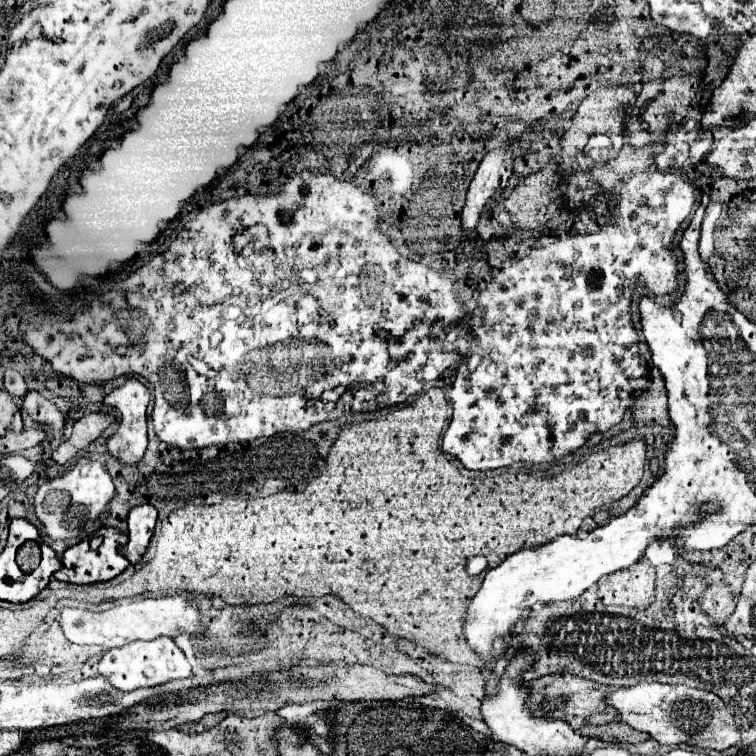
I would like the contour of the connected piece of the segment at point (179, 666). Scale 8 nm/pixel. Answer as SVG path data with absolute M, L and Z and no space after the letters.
M157 638L153 642L131 642L123 648L113 648L109 650L101 662L99 662L99 672L109 680L111 686L115 686L121 692L131 692L137 688L151 688L151 686L161 686L171 680L183 680L191 676L191 664L187 662L185 654L177 648L177 644L171 638Z

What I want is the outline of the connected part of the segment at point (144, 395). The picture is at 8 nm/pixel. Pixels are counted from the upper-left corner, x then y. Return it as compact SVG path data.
M131 378L123 386L113 390L109 396L105 396L105 404L113 406L121 416L117 432L107 440L109 454L115 456L119 462L133 466L143 458L143 454L147 450L147 418L145 418L145 410L147 410L147 404L149 404L149 390L139 380Z

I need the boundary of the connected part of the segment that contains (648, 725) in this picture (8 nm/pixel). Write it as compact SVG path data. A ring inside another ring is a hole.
M639 682L609 692L605 702L613 706L621 722L639 732L647 732L659 744L689 744L707 750L725 750L739 744L741 734L735 718L723 706L723 700L713 692L689 686L673 686L661 682Z

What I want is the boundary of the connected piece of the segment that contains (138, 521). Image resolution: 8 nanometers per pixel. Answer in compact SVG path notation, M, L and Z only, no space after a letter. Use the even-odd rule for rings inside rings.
M151 504L135 506L129 512L129 534L127 534L129 542L127 542L125 554L131 564L137 564L145 554L149 540L153 536L155 522L157 522L157 510Z

